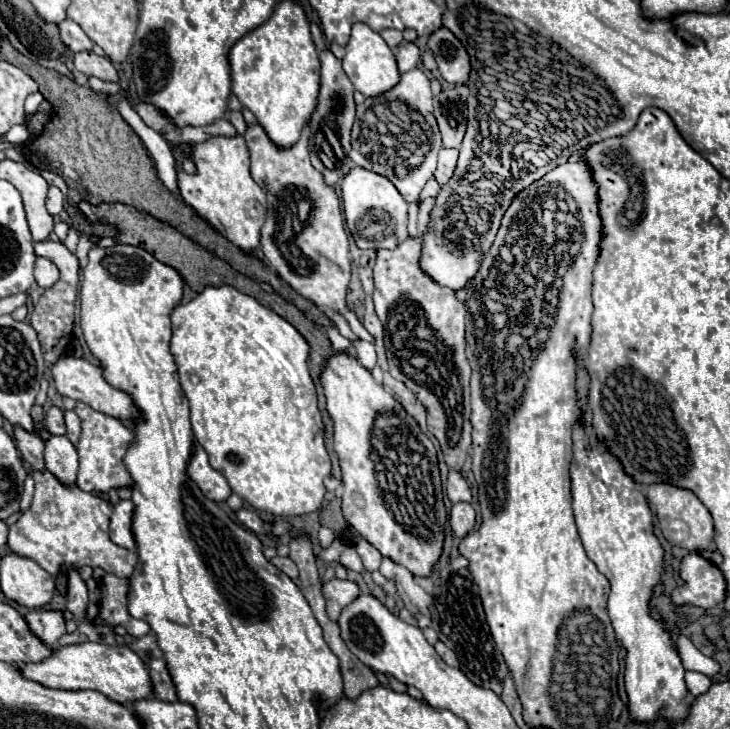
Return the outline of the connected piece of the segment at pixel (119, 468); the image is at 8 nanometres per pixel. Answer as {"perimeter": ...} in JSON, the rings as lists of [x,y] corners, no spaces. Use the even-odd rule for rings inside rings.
{"perimeter":[[[77,403],[73,409],[81,419],[81,437],[77,443],[79,453],[79,473],[77,473],[77,487],[87,493],[109,493],[111,489],[119,487],[133,487],[133,479],[123,465],[123,457],[129,449],[129,445],[135,443],[135,435],[129,427],[125,427],[119,419],[103,415],[89,405]]]}

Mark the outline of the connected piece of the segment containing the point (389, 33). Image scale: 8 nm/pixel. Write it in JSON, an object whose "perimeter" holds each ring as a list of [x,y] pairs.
{"perimeter":[[[383,29],[383,31],[381,31],[381,37],[385,39],[385,43],[387,43],[389,47],[397,47],[397,45],[403,43],[403,33],[397,31],[397,29]]]}

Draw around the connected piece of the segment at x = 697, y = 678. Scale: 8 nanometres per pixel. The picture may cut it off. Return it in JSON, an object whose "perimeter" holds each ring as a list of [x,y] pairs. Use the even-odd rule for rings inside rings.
{"perimeter":[[[695,671],[685,673],[685,683],[687,683],[687,689],[689,689],[689,695],[685,698],[687,704],[692,703],[699,695],[707,693],[709,687],[711,687],[711,679],[705,677],[703,673],[695,673]]]}

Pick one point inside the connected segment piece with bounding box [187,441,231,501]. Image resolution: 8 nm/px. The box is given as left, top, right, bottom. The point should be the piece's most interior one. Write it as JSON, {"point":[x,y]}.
{"point":[213,484]}

